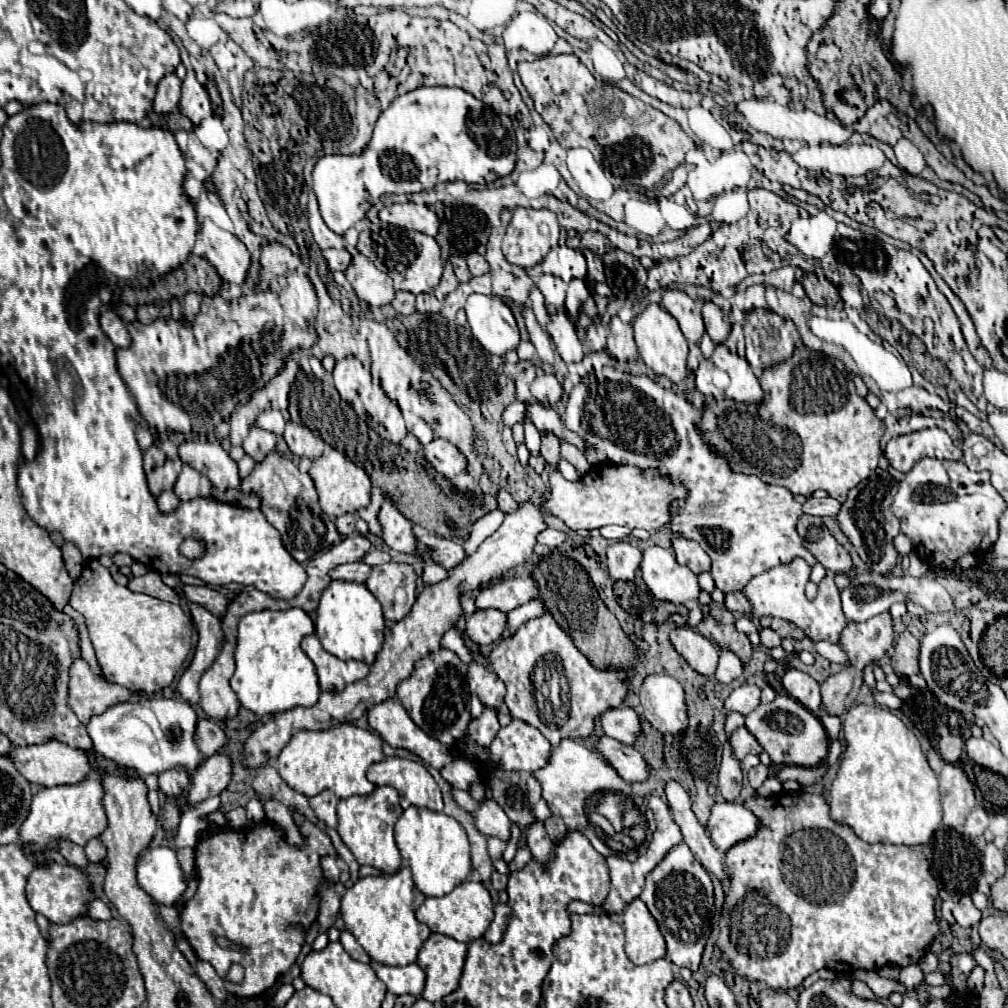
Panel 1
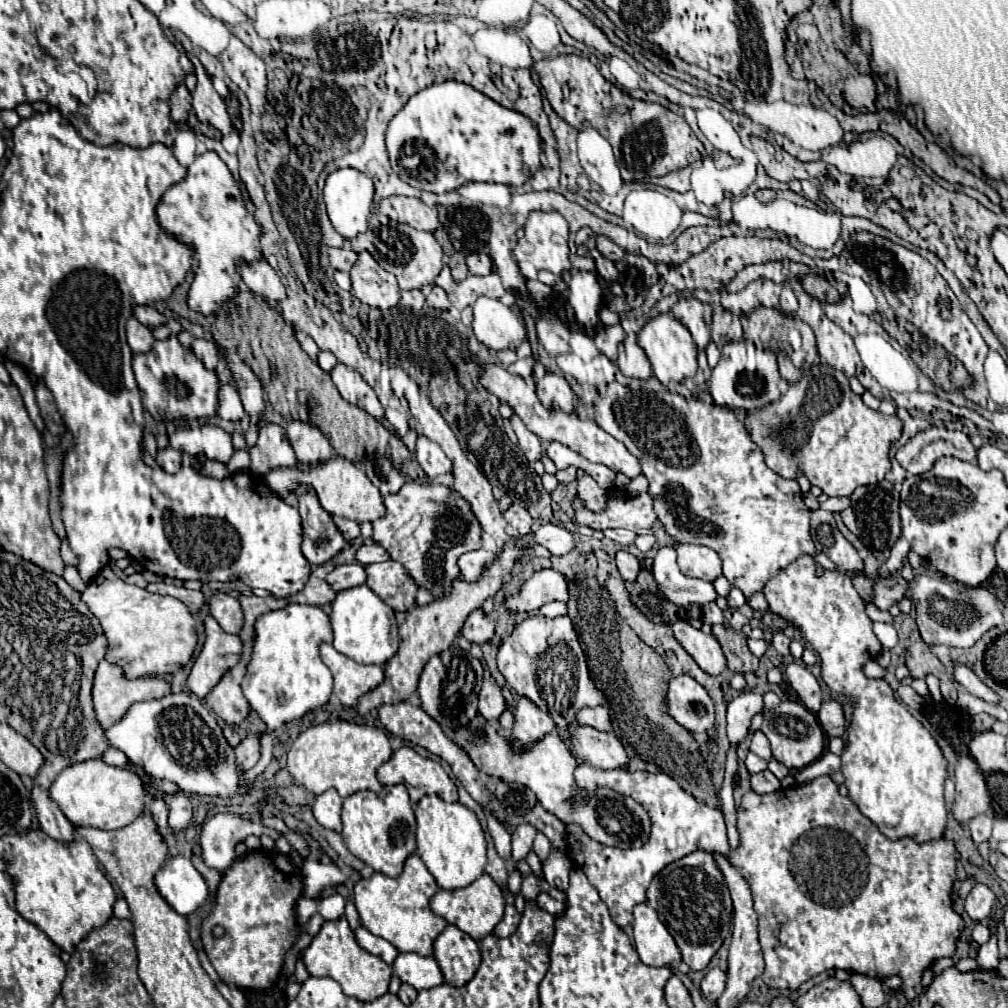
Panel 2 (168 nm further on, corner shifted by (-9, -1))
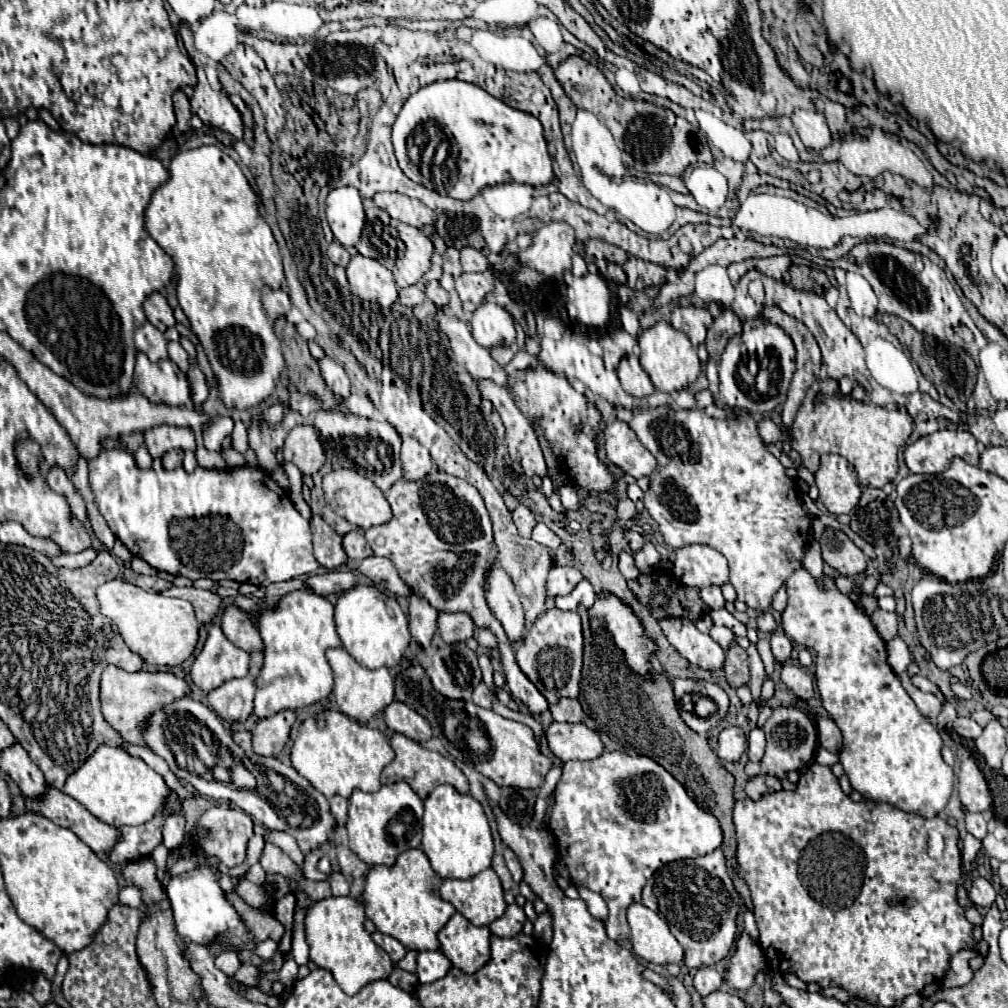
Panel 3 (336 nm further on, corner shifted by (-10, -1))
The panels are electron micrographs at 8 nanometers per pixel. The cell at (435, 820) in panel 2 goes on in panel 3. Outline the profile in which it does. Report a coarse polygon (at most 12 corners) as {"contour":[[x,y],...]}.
{"contour":[[453,786],[425,800],[423,852],[445,878],[491,866],[483,806]]}

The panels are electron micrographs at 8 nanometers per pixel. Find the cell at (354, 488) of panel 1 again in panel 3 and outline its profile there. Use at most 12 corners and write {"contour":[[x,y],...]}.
{"contour":[[355,470],[323,476],[325,502],[355,528],[391,520],[383,492]]}

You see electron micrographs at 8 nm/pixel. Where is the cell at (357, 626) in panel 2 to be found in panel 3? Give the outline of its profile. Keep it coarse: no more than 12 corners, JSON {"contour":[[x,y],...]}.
{"contour":[[375,586],[335,604],[343,648],[369,670],[399,666],[407,617]]}

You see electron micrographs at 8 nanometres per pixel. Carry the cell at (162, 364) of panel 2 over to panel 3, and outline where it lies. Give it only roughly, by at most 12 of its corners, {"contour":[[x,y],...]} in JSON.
{"contour":[[137,354],[133,386],[155,402],[191,398],[187,376],[171,360]]}

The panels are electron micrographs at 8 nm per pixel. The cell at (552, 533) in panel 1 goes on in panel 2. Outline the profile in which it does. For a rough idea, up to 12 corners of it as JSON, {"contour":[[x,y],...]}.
{"contour":[[554,524],[534,532],[536,544],[554,556],[574,548],[572,534]]}

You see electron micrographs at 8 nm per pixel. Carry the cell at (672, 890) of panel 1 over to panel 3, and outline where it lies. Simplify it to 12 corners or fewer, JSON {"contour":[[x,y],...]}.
{"contour":[[723,850],[645,884],[689,968],[737,940],[741,896]]}

